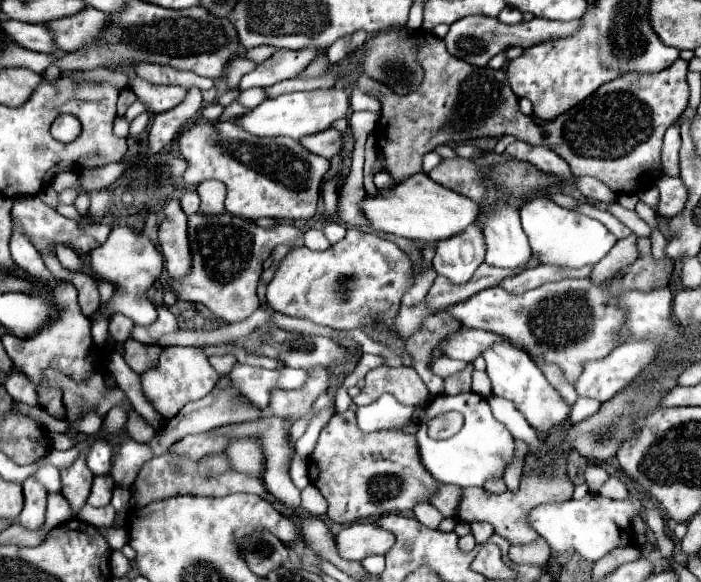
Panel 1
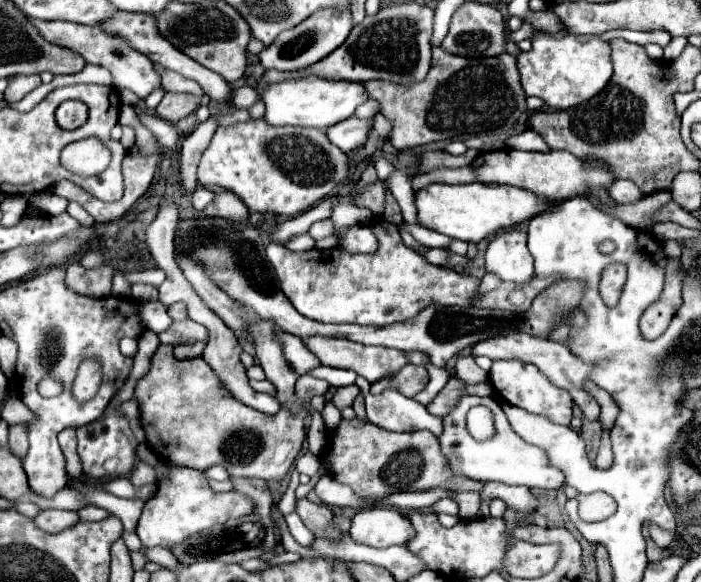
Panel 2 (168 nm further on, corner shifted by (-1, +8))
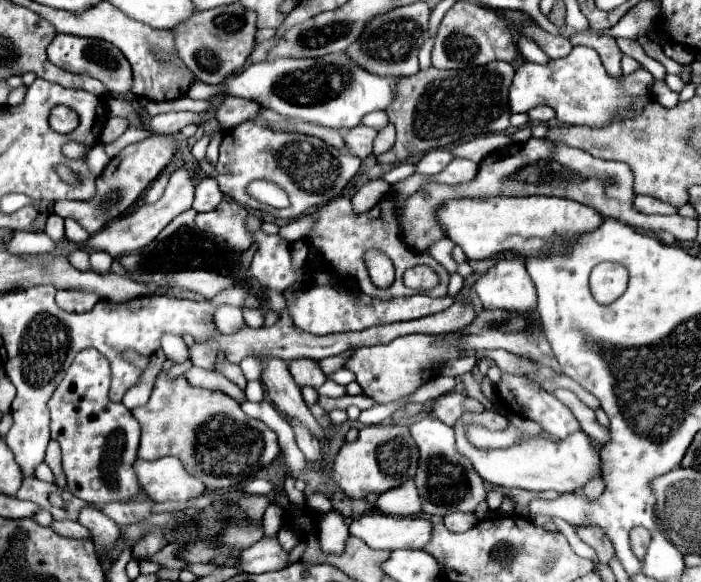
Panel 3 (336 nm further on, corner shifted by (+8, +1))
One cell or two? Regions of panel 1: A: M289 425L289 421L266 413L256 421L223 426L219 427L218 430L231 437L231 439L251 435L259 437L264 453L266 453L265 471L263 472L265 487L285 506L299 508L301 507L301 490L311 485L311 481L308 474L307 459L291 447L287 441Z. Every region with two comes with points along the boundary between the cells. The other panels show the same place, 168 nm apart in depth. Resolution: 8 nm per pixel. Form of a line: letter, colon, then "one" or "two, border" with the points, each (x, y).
A: two, border (294, 448), (289, 456), (287, 472), (292, 483), (300, 491)

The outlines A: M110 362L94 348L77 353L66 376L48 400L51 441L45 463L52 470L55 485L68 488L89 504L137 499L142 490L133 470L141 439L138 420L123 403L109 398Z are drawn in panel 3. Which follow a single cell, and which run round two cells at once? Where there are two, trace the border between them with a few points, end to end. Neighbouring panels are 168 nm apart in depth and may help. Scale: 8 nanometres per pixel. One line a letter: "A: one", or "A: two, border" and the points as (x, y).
A: two, border (51, 440), (54, 439), (59, 446), (60, 462), (67, 486)

